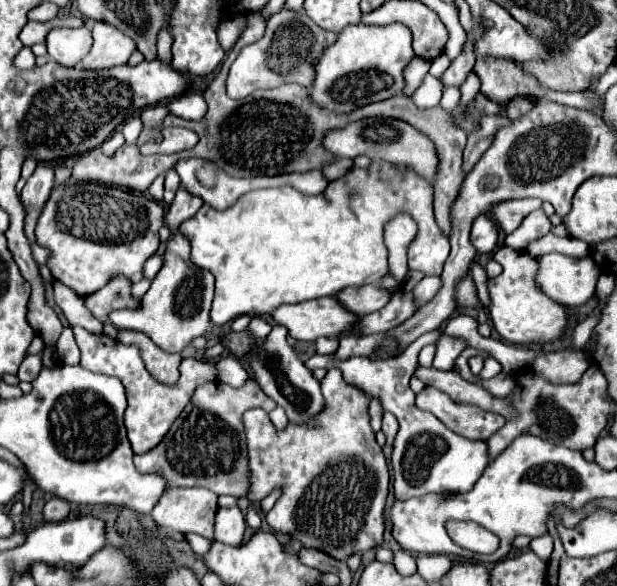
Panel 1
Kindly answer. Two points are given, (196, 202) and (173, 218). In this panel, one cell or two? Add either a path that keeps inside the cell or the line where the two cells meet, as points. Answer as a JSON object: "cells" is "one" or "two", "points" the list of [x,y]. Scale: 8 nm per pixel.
{"cells":"one","points":[[188,212]]}

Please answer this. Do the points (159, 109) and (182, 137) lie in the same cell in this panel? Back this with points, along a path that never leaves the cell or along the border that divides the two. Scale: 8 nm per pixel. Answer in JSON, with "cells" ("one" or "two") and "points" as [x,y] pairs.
{"cells":"two","points":[[139,147],[150,141],[161,142],[163,127]]}

